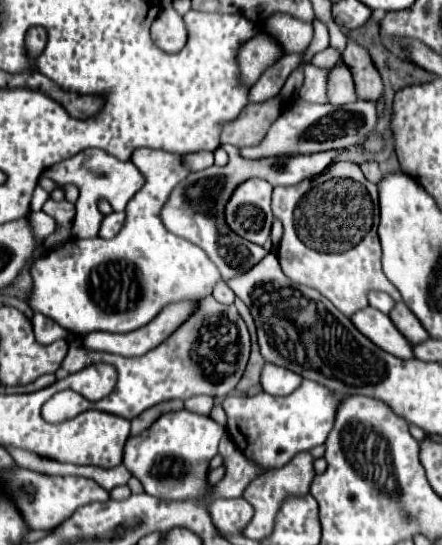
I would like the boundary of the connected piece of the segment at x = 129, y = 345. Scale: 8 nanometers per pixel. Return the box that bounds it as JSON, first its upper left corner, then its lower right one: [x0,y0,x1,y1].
[84,301,198,357]

